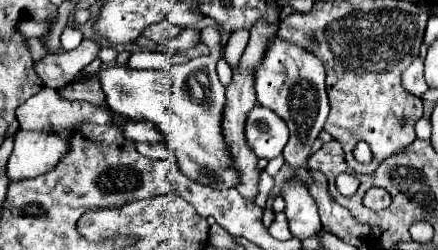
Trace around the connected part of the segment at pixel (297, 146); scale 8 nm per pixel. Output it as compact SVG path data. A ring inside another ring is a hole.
M275 34L269 40L263 60L259 62L259 66L255 66L253 74L255 74L257 102L261 106L271 108L275 114L279 114L291 130L289 142L283 150L285 162L289 162L293 168L293 174L297 174L309 186L311 180L309 180L307 160L309 160L311 144L317 140L319 132L323 130L325 118L329 114L323 62L317 56L313 56L311 52L307 52L305 48L301 48L289 40L283 40Z

